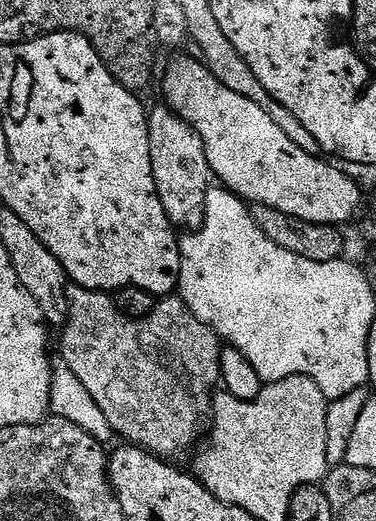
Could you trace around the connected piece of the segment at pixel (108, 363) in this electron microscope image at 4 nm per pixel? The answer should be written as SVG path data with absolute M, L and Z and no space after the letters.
M75 286L70 289L70 314L61 333L63 333L63 356L67 359L64 360L65 366L73 370L73 374L77 374L77 378L89 390L89 394L93 394L101 410L105 410L105 416L109 418L116 437L123 439L124 436L127 439L124 441L128 445L143 448L146 452L154 452L160 458L171 458L174 452L183 452L186 448L194 446L195 439L198 438L199 431L202 430L203 423L206 422L207 415L211 412L211 399L215 396L215 388L220 387L223 379L225 351L223 351L224 345L218 333L214 332L205 322L201 322L201 318L197 318L197 314L189 310L189 306L182 298L160 299L152 316L146 316L143 320L135 320L131 316L126 316L108 293L89 292L86 288Z

